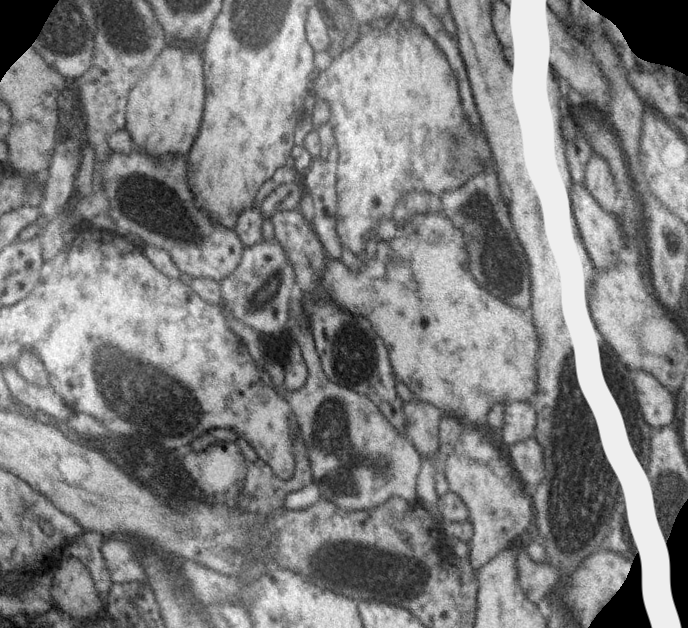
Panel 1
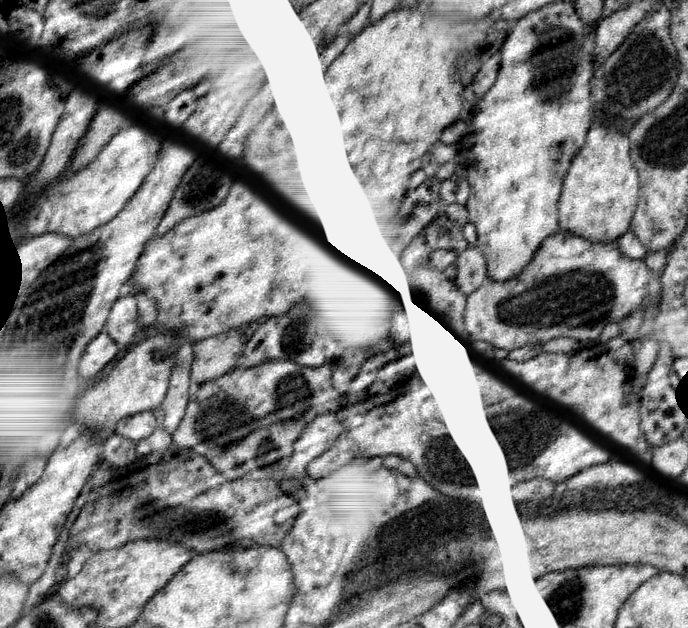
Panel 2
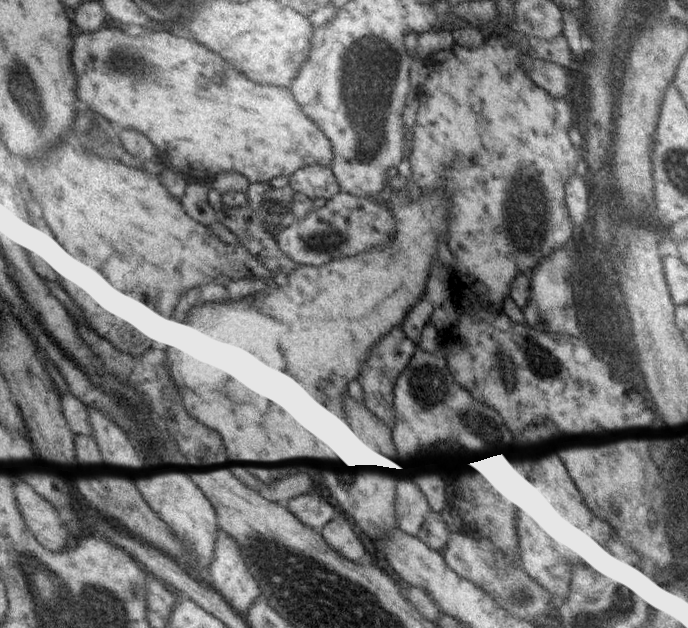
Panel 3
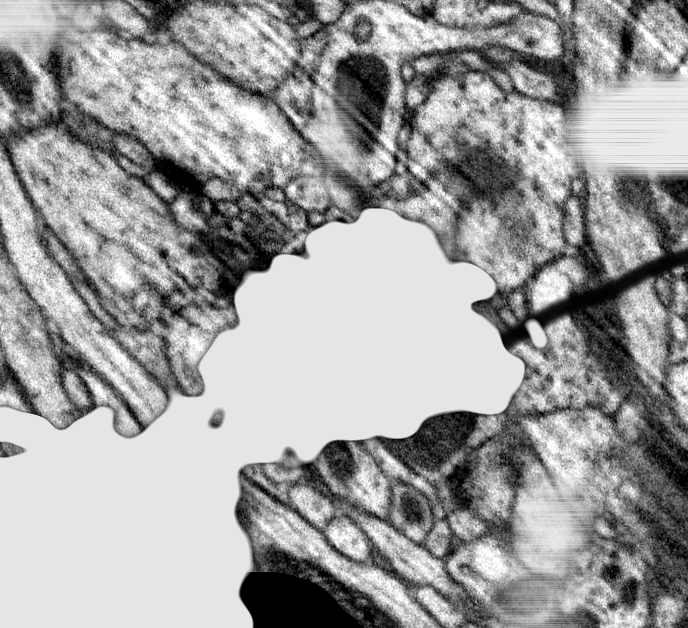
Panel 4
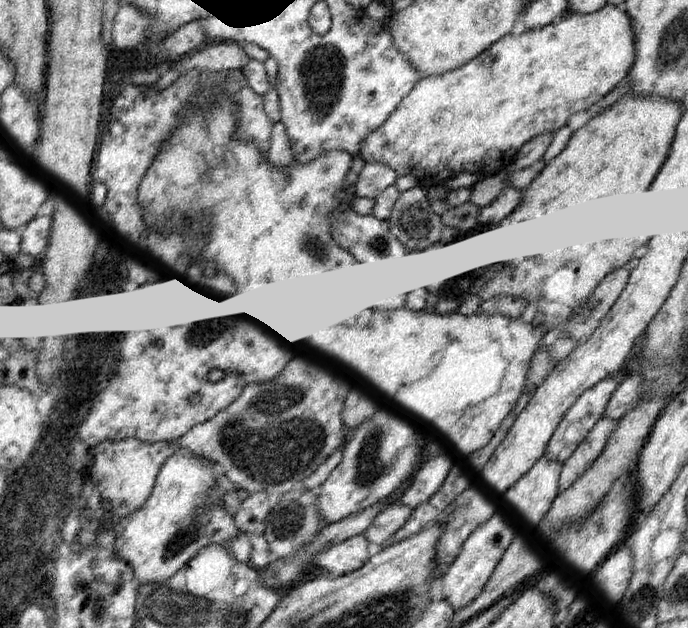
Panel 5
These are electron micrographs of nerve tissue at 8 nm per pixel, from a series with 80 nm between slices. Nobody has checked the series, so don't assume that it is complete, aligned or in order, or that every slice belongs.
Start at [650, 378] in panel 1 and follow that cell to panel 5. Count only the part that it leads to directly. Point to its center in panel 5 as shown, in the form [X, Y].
[477, 560]

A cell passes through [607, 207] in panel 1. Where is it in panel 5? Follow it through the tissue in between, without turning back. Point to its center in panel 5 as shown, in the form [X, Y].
[594, 444]

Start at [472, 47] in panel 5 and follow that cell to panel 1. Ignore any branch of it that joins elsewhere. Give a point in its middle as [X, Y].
[166, 108]

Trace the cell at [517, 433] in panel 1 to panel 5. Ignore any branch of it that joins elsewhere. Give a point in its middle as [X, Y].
[390, 519]

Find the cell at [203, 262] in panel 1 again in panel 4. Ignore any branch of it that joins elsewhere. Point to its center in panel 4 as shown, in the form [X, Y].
[346, 97]

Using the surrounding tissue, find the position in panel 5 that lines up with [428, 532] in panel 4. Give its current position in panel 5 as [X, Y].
[269, 543]

